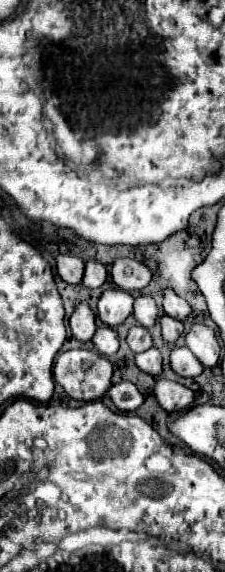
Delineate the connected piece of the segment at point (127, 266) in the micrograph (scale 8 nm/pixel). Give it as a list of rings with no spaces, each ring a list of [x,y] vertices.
[[[124,257],[114,261],[110,275],[112,275],[112,281],[124,291],[144,289],[152,279],[152,273],[146,265],[142,265],[136,259],[124,259]]]

